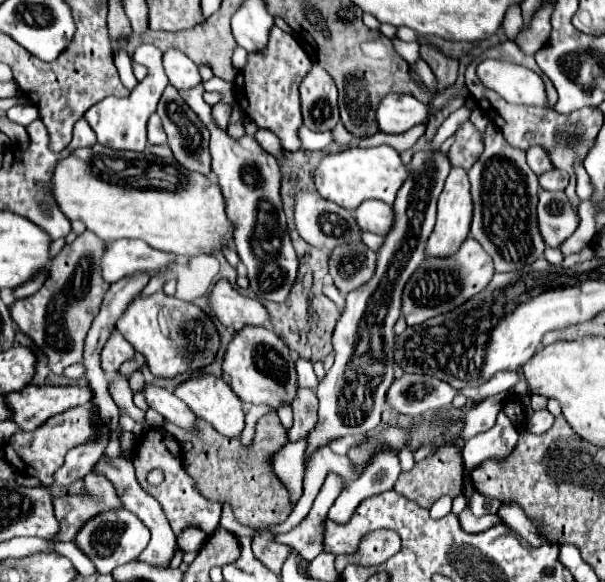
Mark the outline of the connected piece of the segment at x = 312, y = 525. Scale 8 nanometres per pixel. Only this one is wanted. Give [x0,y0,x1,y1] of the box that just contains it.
[275,473,343,561]

